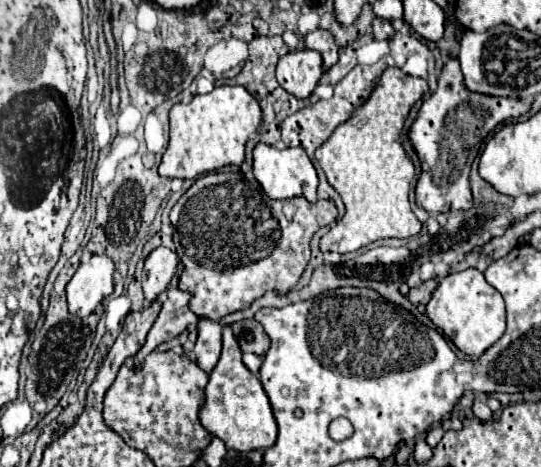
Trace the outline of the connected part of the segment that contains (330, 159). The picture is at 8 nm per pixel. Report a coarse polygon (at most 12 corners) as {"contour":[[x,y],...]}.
{"contour":[[387,67],[317,147],[345,203],[321,251],[421,231],[399,143],[425,79]]}

